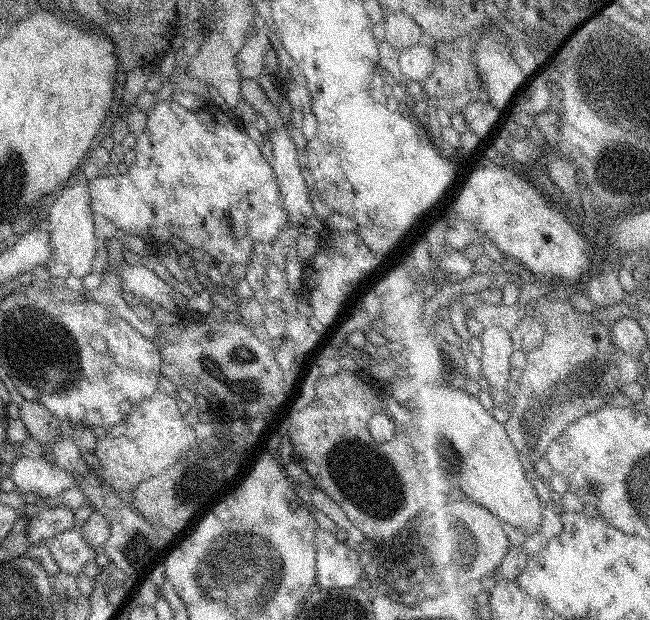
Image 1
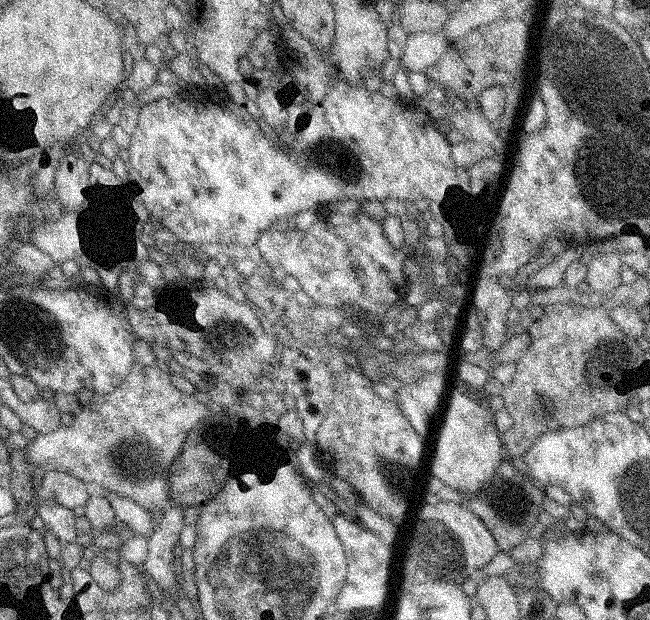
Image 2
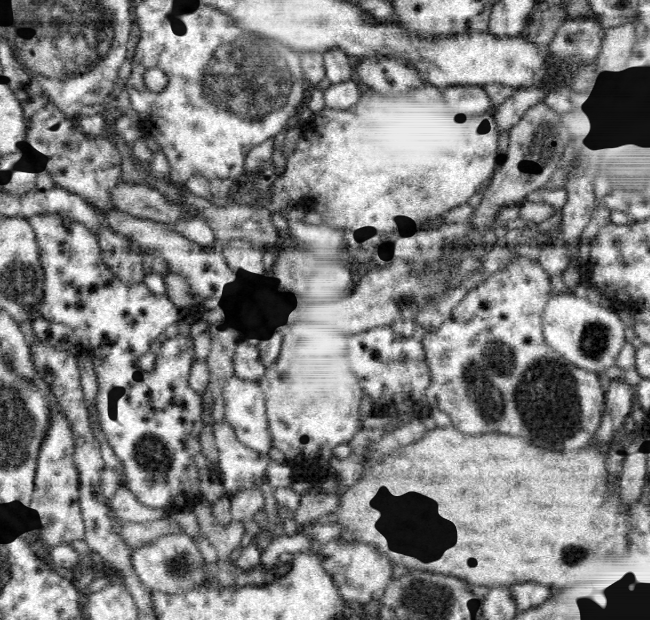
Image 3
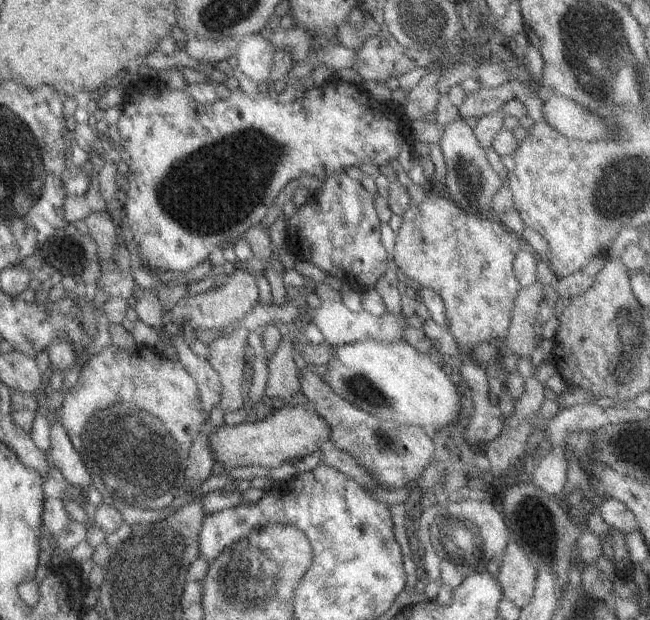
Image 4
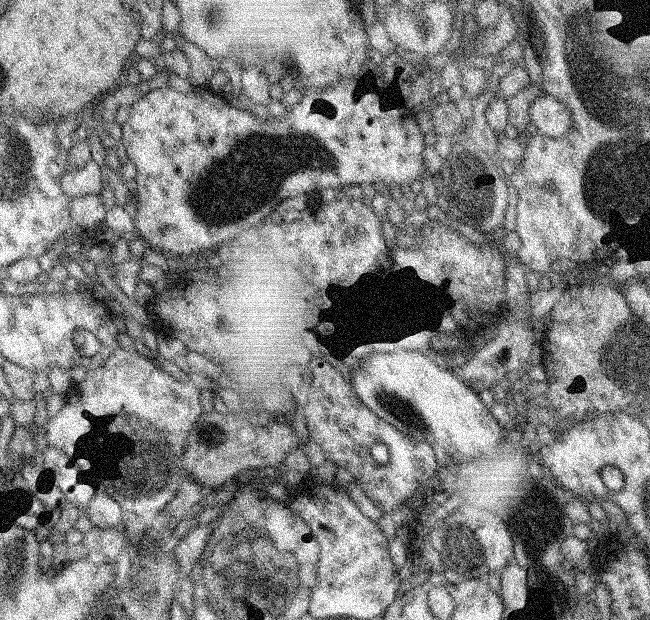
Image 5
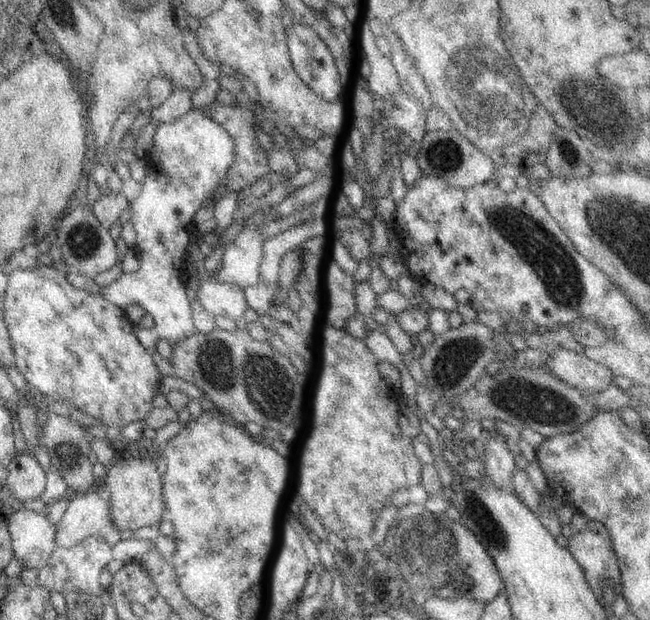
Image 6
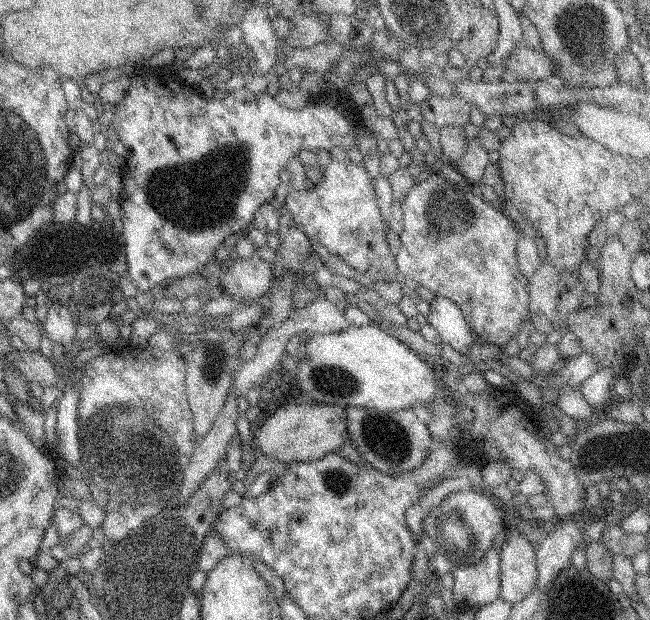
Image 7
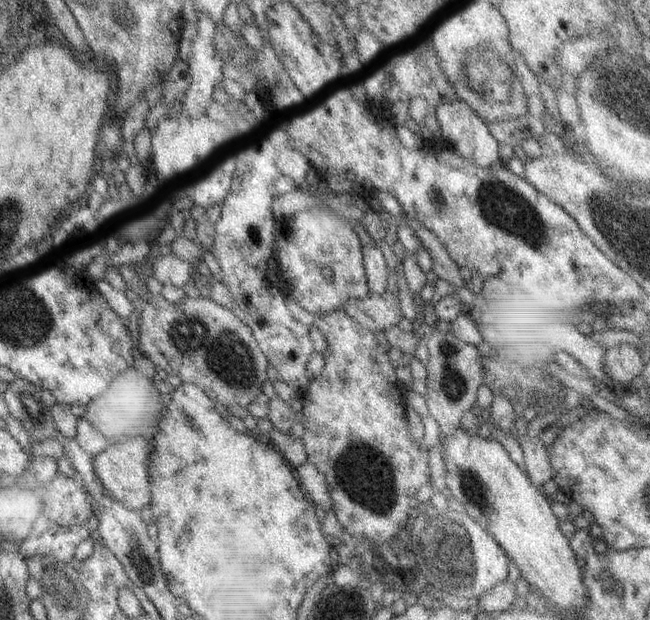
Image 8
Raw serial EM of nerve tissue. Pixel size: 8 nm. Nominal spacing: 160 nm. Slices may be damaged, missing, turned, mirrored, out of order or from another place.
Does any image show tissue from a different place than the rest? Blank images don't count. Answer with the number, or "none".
3

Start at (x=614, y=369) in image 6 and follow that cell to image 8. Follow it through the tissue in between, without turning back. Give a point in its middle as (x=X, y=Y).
(x=562, y=336)

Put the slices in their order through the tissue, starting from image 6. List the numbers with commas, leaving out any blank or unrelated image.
6, 8, 1, 2, 5, 4, 7

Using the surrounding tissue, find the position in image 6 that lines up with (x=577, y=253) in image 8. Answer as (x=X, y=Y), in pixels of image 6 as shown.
(x=571, y=259)

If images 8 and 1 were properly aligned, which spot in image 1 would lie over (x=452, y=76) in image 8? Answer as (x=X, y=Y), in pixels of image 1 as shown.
(x=477, y=97)

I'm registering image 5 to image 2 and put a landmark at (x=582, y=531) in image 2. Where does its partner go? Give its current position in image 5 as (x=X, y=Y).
(x=600, y=535)

